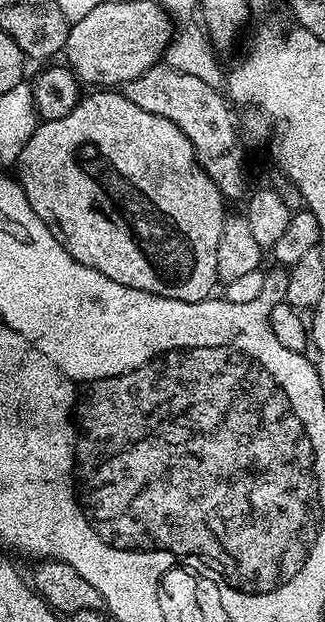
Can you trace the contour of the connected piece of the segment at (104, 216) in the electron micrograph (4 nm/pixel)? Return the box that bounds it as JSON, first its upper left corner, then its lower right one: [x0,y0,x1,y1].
[16,89,228,303]

